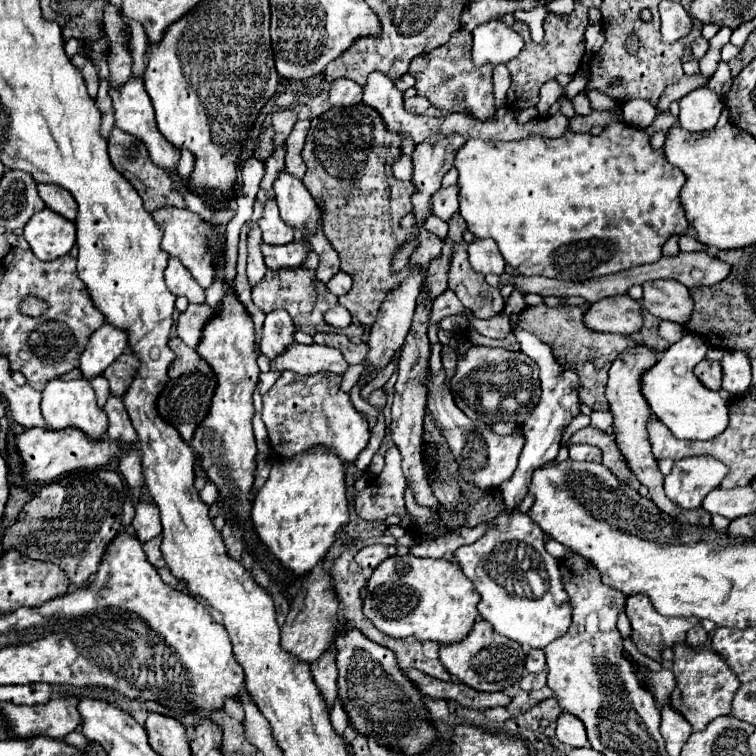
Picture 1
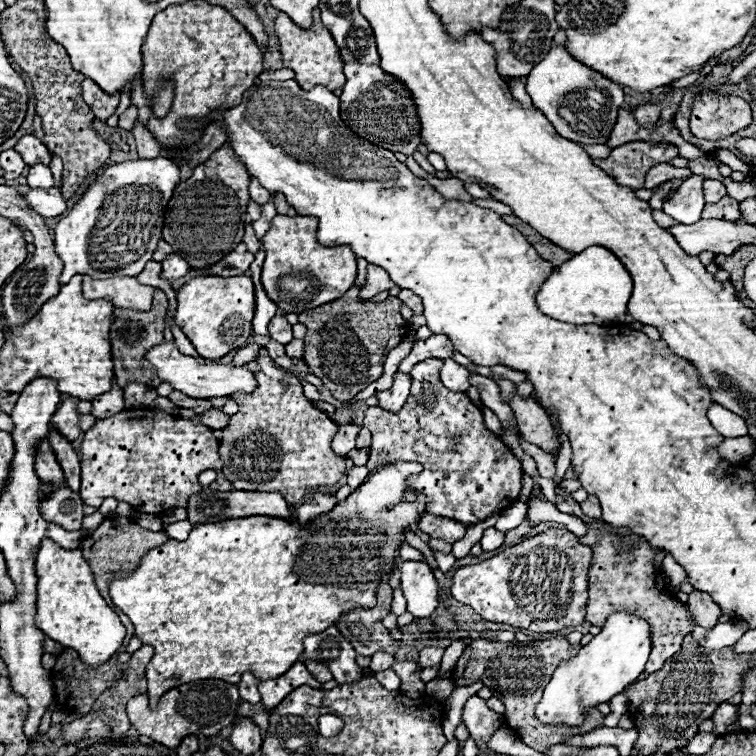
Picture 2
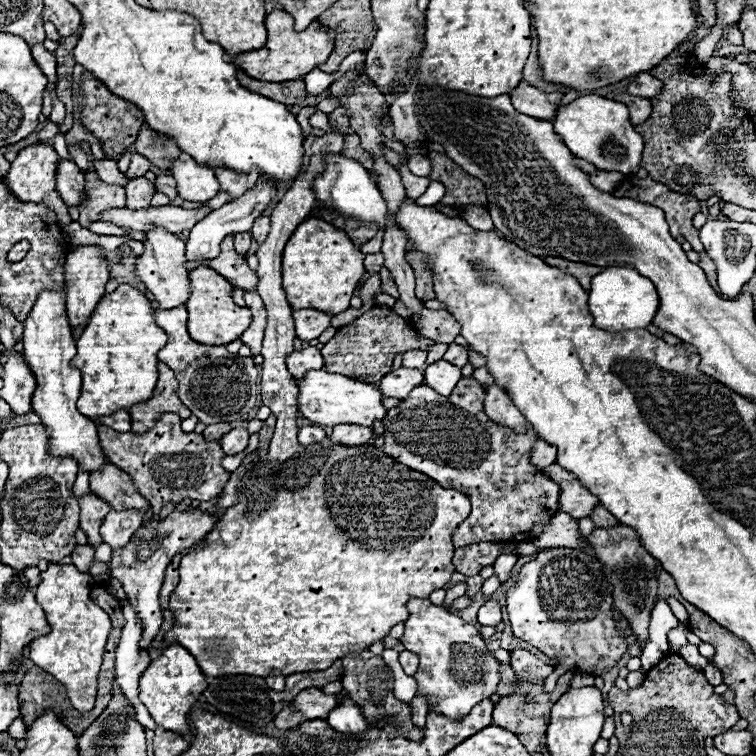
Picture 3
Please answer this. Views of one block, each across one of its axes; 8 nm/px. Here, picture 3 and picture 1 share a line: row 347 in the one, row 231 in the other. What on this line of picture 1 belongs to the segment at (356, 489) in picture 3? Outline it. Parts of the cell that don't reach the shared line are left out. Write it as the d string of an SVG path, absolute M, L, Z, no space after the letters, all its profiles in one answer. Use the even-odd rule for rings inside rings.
M270 198L264 204L264 212L262 212L262 218L258 220L258 226L262 230L262 240L266 244L288 244L288 242L294 240L294 232L280 218L280 212L276 208L276 200L274 198Z

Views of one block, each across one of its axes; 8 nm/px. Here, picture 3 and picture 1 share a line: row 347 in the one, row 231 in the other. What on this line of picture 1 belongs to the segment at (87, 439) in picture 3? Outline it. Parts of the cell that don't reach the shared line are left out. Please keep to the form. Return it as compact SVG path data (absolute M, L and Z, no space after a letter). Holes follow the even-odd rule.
M50 208L36 212L24 226L24 238L40 260L56 260L76 242L76 226Z

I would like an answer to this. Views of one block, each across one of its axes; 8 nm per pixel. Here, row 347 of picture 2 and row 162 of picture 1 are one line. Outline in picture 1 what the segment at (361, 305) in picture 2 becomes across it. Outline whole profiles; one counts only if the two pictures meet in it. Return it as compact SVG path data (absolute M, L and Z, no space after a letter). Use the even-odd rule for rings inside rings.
M356 104L348 108L330 108L328 112L312 118L312 126L306 136L306 144L302 150L302 158L308 166L306 176L304 176L304 186L310 190L316 202L322 202L326 212L324 212L324 234L334 246L334 250L340 256L340 270L348 272L354 278L354 286L348 294L340 296L338 302L340 306L348 308L354 318L358 318L360 324L372 326L376 322L378 310L386 296L406 280L414 268L420 270L420 274L426 278L428 266L434 258L442 254L442 240L428 232L428 230L412 230L412 228L402 228L400 220L412 210L412 194L414 194L414 184L410 182L400 182L392 174L394 162L402 156L400 152L400 142L402 134L390 132L388 126L384 124L382 116L366 106L366 104ZM418 240L418 246L414 254L410 256L408 264L402 268L402 272L392 270L394 254L404 246L404 242Z

